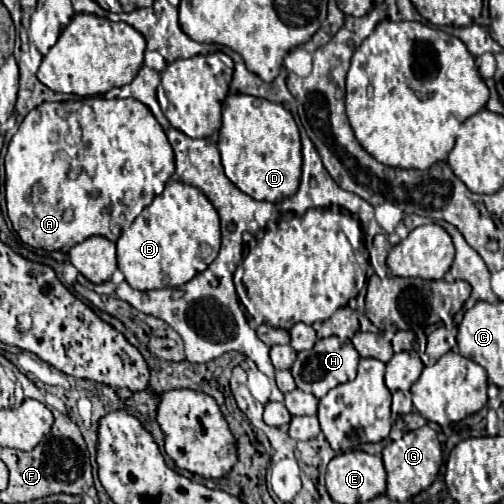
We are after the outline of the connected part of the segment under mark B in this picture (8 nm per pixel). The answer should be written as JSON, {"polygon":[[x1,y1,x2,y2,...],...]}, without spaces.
{"polygon":[[169,181,165,191,133,221,131,229,117,239,117,267,137,291,179,287,209,267,219,245,219,215,209,199,193,185]]}

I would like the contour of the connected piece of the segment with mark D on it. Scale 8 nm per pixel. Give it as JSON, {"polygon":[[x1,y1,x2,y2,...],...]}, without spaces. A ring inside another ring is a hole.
{"polygon":[[231,93,223,103,223,125,219,129,219,153,229,181,257,201,281,203,291,197,301,179,299,129,289,109,281,103]]}

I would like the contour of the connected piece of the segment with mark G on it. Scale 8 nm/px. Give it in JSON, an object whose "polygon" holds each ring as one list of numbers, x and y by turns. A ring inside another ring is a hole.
{"polygon":[[423,425,421,429,405,433,399,441,391,441,383,449,383,463,387,471,387,497,393,501,409,501,417,493,425,491,437,477,439,465,444,461,442,444,437,439,437,433]]}

